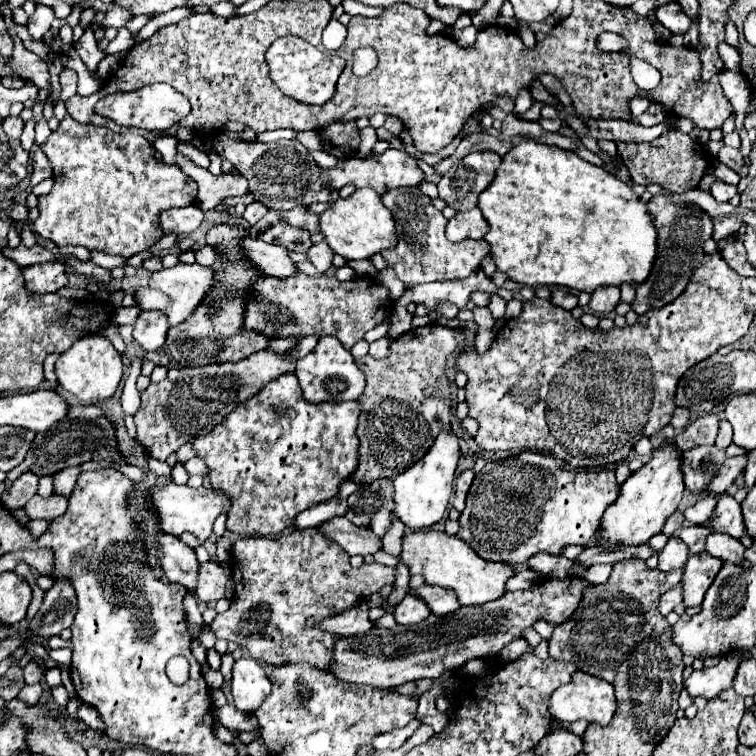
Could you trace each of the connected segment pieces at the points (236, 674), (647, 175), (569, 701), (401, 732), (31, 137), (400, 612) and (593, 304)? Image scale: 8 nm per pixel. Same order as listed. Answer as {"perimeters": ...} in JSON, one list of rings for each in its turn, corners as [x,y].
{"perimeters":[[[[239,658],[233,664],[231,694],[233,704],[241,712],[255,712],[271,692],[271,682],[265,670],[249,658]]],[[[669,130],[663,136],[651,140],[651,142],[621,142],[615,140],[617,152],[623,158],[623,164],[627,166],[631,178],[635,184],[659,184],[671,192],[687,192],[695,190],[699,180],[709,168],[709,158],[705,152],[699,150],[695,140],[689,134],[683,134],[681,130]]],[[[575,672],[569,684],[551,694],[549,712],[561,722],[587,720],[607,726],[615,712],[613,686],[585,672]]],[[[411,720],[407,726],[403,728],[395,728],[391,732],[385,732],[385,734],[379,734],[375,736],[373,740],[373,746],[377,750],[385,750],[385,748],[401,748],[405,744],[407,738],[411,738],[411,734],[421,726],[419,720]]],[[[27,120],[25,122],[25,130],[23,130],[23,134],[21,134],[21,146],[25,148],[25,150],[31,150],[33,148],[33,142],[35,142],[35,132],[33,132],[33,126],[35,126],[35,120]]],[[[405,596],[395,610],[395,620],[397,624],[419,624],[419,620],[425,620],[431,614],[431,610],[427,608],[427,604],[423,604],[421,600],[415,600],[415,596]]],[[[597,288],[593,294],[591,294],[591,302],[589,302],[589,308],[595,312],[595,314],[601,314],[601,316],[607,316],[615,310],[615,306],[619,304],[619,288]]]]}

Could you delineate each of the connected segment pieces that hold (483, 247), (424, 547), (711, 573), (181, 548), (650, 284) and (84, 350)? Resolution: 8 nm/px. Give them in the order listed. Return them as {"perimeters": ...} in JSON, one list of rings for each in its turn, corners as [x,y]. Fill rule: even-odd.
{"perimeters":[[[[419,186],[413,188],[395,188],[381,196],[381,202],[391,210],[397,224],[397,246],[381,252],[387,264],[395,270],[397,278],[403,284],[417,286],[435,280],[455,280],[467,278],[475,270],[479,270],[481,260],[489,254],[489,244],[485,240],[461,240],[449,242],[445,236],[447,218],[433,208],[431,198],[425,196]]],[[[439,530],[405,534],[401,560],[411,574],[423,574],[427,584],[453,590],[461,606],[477,606],[501,598],[507,592],[505,582],[515,574],[509,564],[487,564],[485,560],[479,560],[463,540]]],[[[707,552],[689,556],[683,568],[683,602],[685,606],[701,606],[707,588],[713,584],[719,574],[723,560],[711,558]]],[[[157,534],[159,540],[159,566],[167,574],[171,582],[185,586],[189,592],[195,592],[195,576],[199,570],[199,562],[195,550],[183,544],[177,536],[171,534]]],[[[653,196],[647,208],[649,212],[653,212],[655,226],[659,230],[659,252],[657,252],[657,260],[655,260],[655,266],[647,282],[635,284],[637,296],[631,308],[637,316],[651,308],[663,308],[665,304],[673,302],[685,290],[691,278],[691,272],[695,270],[695,266],[701,264],[705,256],[703,242],[709,240],[713,232],[713,222],[703,210],[685,206],[685,204],[673,204],[667,196]]],[[[101,334],[83,336],[73,342],[73,346],[63,352],[55,362],[55,374],[59,384],[71,392],[83,404],[95,404],[103,398],[111,398],[123,378],[123,360],[121,354],[113,348],[111,340]]]]}

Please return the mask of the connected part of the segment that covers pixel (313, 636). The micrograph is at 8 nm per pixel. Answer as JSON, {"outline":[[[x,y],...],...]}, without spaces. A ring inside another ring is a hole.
{"outline":[[[303,528],[275,538],[249,536],[235,540],[231,578],[235,582],[235,600],[227,612],[217,614],[209,624],[217,638],[233,640],[247,648],[259,664],[279,666],[287,660],[303,660],[327,672],[331,644],[339,636],[307,626],[307,620],[315,618],[321,622],[393,584],[395,568],[377,562],[353,568],[349,554],[335,540],[327,538],[319,528]]]}

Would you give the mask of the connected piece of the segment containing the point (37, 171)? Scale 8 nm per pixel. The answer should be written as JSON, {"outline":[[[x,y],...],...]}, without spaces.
{"outline":[[[37,148],[37,150],[33,152],[31,160],[33,160],[31,186],[35,186],[35,184],[39,184],[41,180],[47,180],[47,178],[51,178],[51,176],[53,176],[53,172],[51,172],[51,164],[49,164],[49,160],[47,160],[47,156],[43,154],[43,150],[41,150],[41,148]]]}

